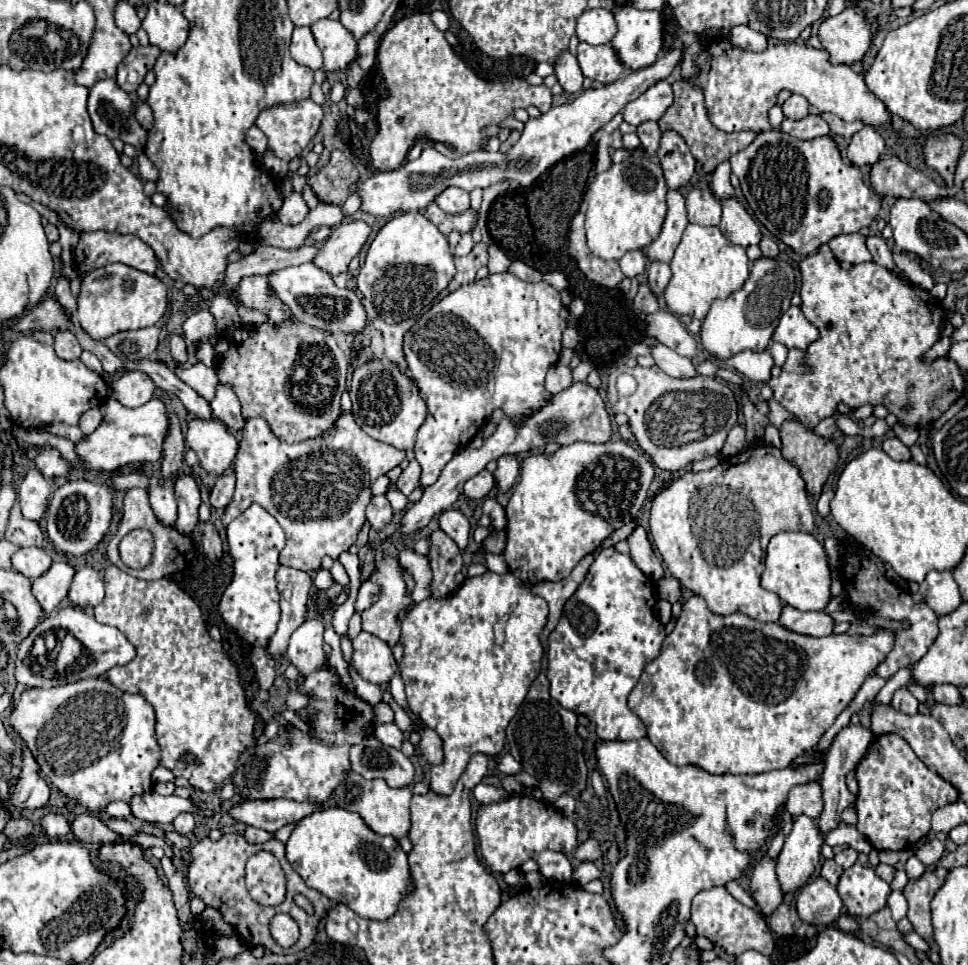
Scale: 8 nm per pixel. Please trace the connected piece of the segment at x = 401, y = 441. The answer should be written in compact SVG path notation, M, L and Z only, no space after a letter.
M370 359L364 367L354 369L352 385L352 415L358 427L376 441L388 443L396 449L412 449L416 441L416 433L426 419L426 403L418 397L416 385L412 379L404 377L396 363Z

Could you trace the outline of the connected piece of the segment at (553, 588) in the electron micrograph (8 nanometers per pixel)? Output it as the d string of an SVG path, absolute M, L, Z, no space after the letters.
M592 553L586 555L586 557L574 567L574 571L572 571L566 579L562 579L562 581L556 581L556 583L536 583L536 585L532 585L532 591L536 591L536 595L540 595L540 597L548 603L548 609L550 609L550 613L548 613L548 623L546 623L546 627L544 627L544 631L542 631L542 637L544 637L542 641L546 641L546 635L550 635L552 629L556 627L564 603L566 603L568 597L576 591L576 587L580 585L580 581L584 579L584 575L586 575L586 571L588 571L588 567L590 567L590 563L592 563L592 557L594 557Z

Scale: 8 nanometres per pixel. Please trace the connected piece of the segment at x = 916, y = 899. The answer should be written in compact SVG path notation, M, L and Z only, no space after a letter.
M926 871L918 881L912 881L904 889L904 897L908 901L908 921L912 923L914 931L934 947L932 937L932 921L930 921L930 901L934 899L936 891L944 885L944 881L934 873Z

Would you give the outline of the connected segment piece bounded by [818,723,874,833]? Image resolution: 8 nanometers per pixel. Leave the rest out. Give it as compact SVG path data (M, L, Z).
M852 723L846 725L846 727L836 735L830 751L828 751L826 757L824 757L824 773L822 773L822 781L820 781L820 785L822 785L822 795L824 795L824 809L822 809L822 815L818 817L820 831L826 833L826 831L830 831L832 827L836 827L838 821L840 821L842 811L844 811L848 805L854 803L854 795L846 789L844 777L846 777L846 773L850 773L850 771L856 769L856 765L860 763L860 759L866 755L866 749L868 749L868 745L870 745L872 739L874 739L874 735L872 735L866 727L862 727L862 725L852 725Z

